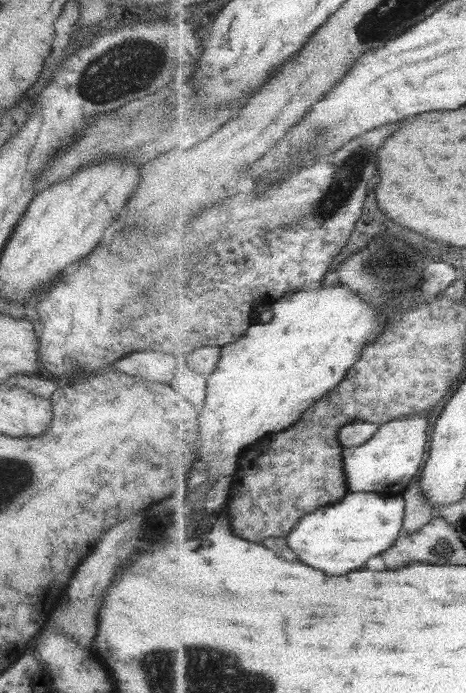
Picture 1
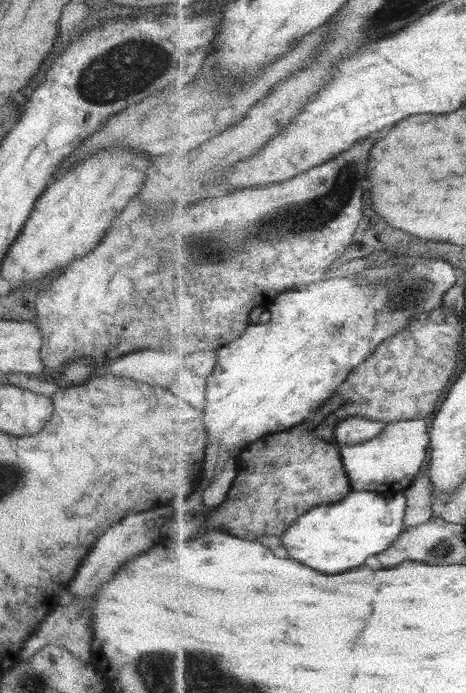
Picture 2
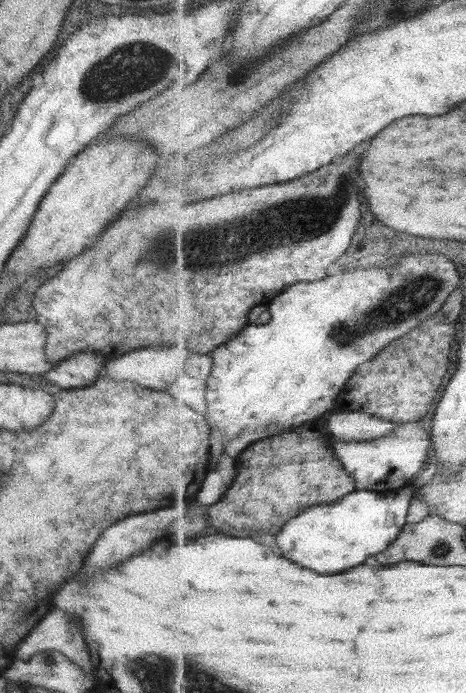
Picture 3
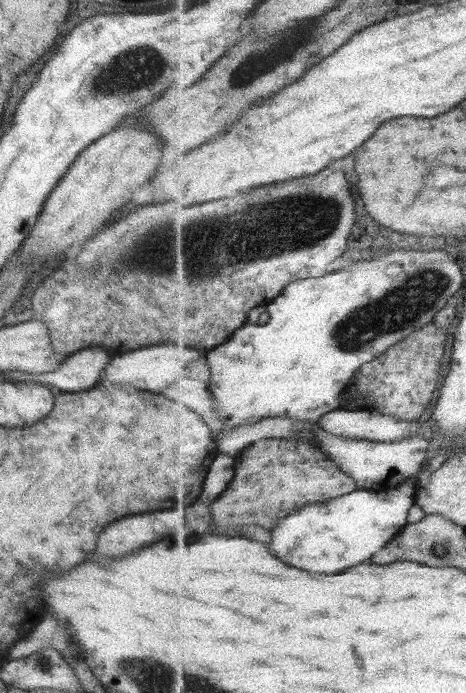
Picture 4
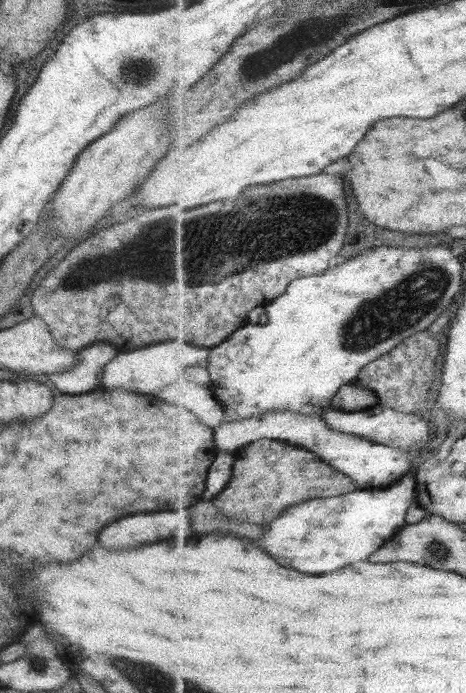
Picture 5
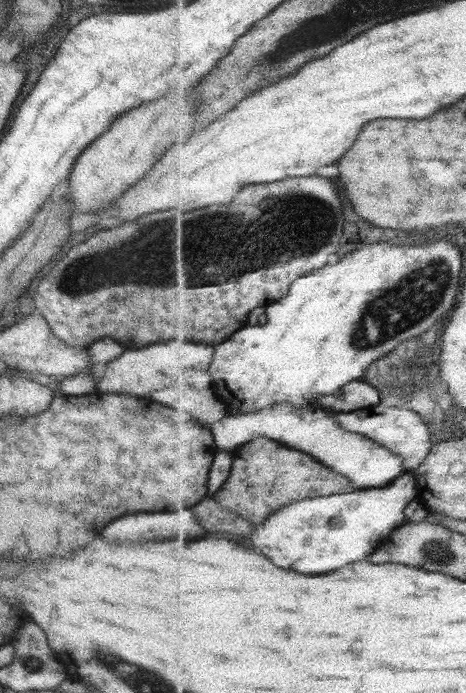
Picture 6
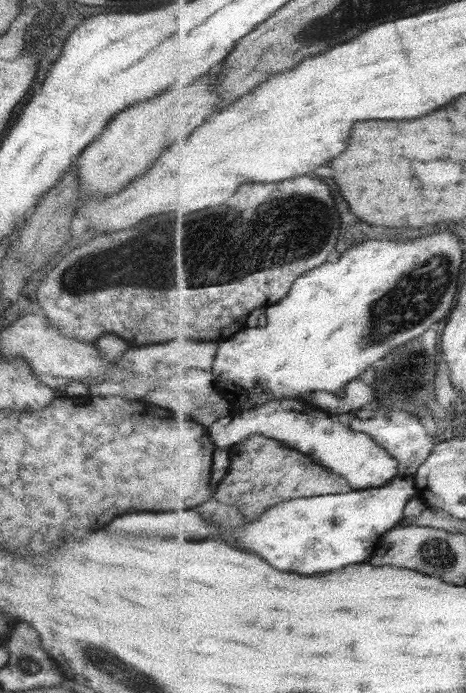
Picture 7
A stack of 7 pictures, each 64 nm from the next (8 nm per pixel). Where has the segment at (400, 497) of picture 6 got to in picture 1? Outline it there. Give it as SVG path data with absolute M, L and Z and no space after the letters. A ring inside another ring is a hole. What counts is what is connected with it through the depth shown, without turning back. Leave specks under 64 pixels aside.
M349 492L339 504L305 516L289 536L289 546L305 564L319 568L329 576L343 576L355 572L357 568L363 570L373 556L382 555L393 548L400 537L403 518L405 500L401 494Z

